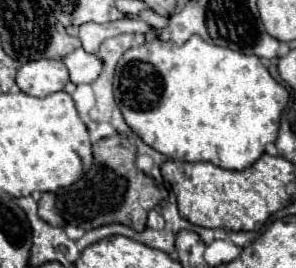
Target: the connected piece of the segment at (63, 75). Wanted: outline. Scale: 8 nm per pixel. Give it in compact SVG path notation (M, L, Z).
M38 59L28 61L16 75L18 87L34 97L46 97L62 91L68 83L68 69L62 59Z

